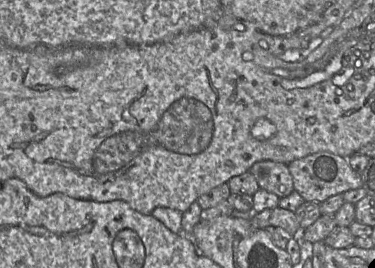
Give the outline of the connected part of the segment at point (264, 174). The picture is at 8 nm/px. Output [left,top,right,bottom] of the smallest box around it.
[249,160,295,198]

